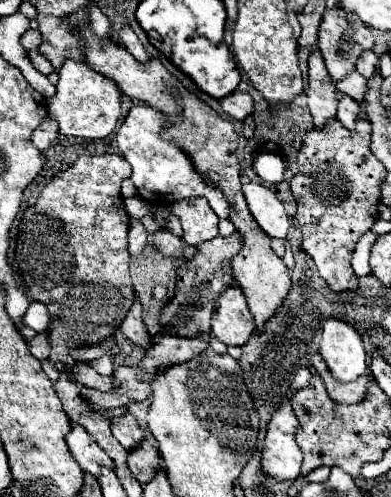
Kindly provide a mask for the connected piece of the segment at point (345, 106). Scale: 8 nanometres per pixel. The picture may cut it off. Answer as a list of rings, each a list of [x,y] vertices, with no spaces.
[[[342,97],[340,103],[338,103],[338,115],[336,119],[348,127],[348,129],[354,129],[356,121],[360,119],[360,111],[362,111],[362,105],[350,97]]]

